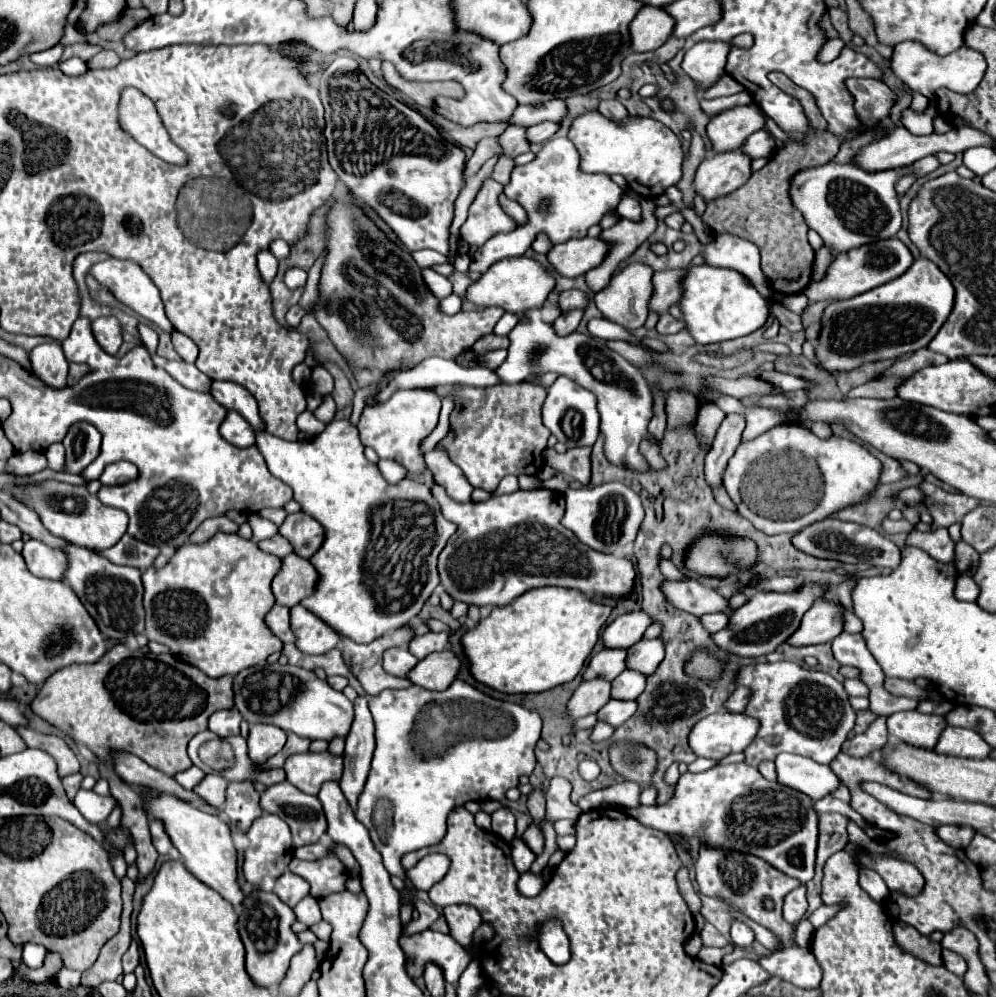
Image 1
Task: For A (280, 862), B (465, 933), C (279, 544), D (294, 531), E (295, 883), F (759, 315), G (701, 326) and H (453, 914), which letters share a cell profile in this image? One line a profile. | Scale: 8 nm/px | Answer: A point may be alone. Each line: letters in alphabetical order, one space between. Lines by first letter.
A
B H
C
D
E
F G

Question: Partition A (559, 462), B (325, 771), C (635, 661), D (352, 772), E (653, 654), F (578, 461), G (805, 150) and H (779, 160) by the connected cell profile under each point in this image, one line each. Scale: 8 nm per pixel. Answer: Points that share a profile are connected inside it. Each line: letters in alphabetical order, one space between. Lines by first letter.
A F
B
C E
D
G H

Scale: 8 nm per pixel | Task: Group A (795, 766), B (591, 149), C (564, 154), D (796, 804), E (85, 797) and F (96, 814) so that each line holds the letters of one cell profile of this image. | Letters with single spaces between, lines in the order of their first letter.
A
B
C
D
E F

